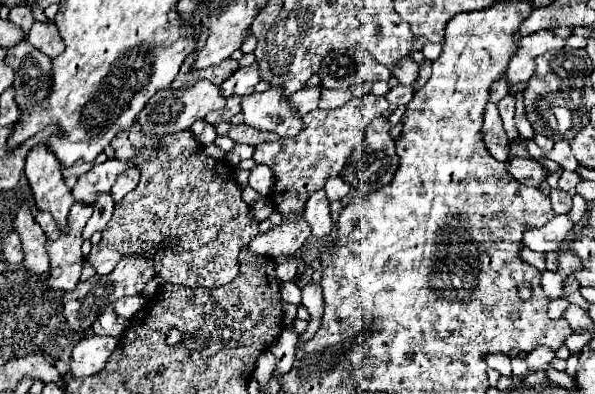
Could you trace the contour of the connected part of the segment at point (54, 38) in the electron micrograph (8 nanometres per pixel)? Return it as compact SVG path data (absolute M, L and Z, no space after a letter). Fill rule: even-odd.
M36 21L28 33L28 41L40 49L42 53L46 53L50 59L58 57L62 51L64 51L64 43L62 43L62 37L58 33L58 27L48 21L48 23L40 23Z

